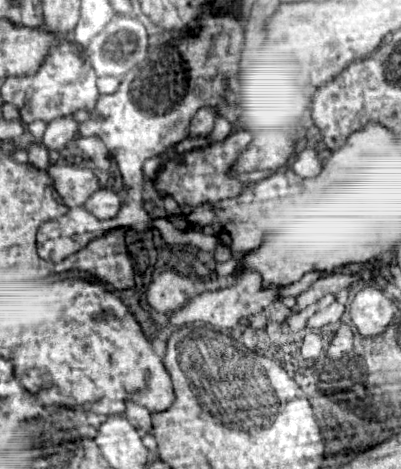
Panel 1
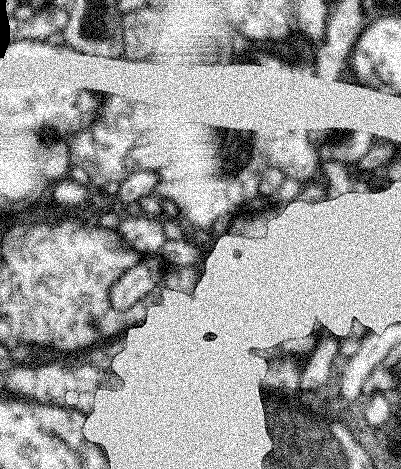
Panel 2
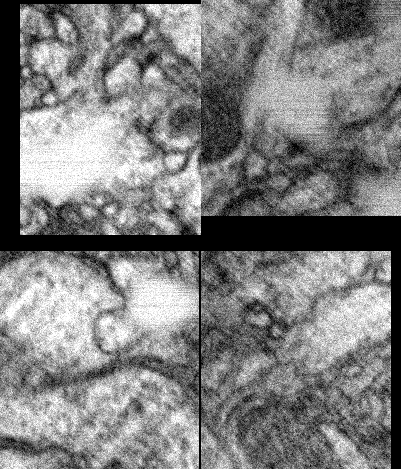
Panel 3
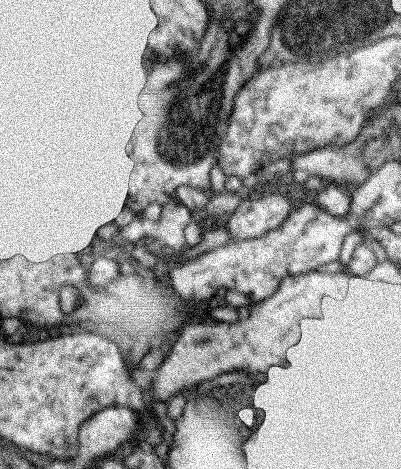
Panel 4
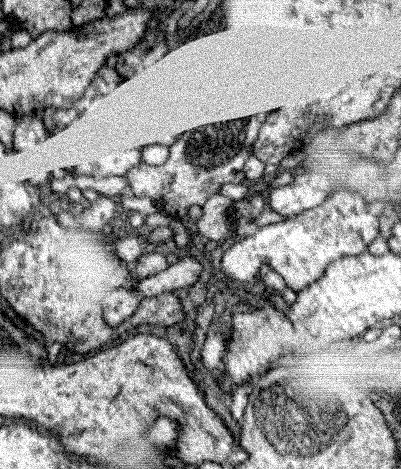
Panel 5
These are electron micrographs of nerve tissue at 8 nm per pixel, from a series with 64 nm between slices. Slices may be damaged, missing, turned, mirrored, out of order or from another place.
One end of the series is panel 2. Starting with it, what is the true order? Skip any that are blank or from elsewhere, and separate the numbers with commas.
2, 1, 3, 5, 4

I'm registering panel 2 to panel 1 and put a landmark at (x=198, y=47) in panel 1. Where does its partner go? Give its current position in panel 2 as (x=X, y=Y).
(x=277, y=51)

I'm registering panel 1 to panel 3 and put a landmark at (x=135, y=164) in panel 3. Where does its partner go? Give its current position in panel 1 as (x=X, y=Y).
(x=65, y=84)

